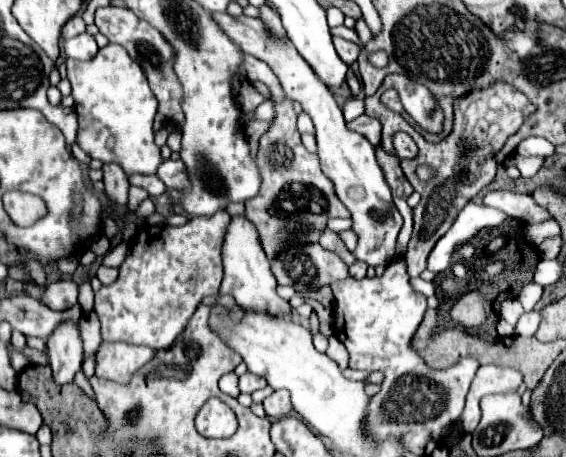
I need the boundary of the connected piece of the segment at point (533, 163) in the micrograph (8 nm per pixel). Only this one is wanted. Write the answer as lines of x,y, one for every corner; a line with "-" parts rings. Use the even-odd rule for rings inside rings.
514,154
512,158
508,158
506,164
516,166
516,168
522,172
524,178
530,178
530,176
534,176
534,174
540,170
542,162
544,162
544,158
522,158
522,156

